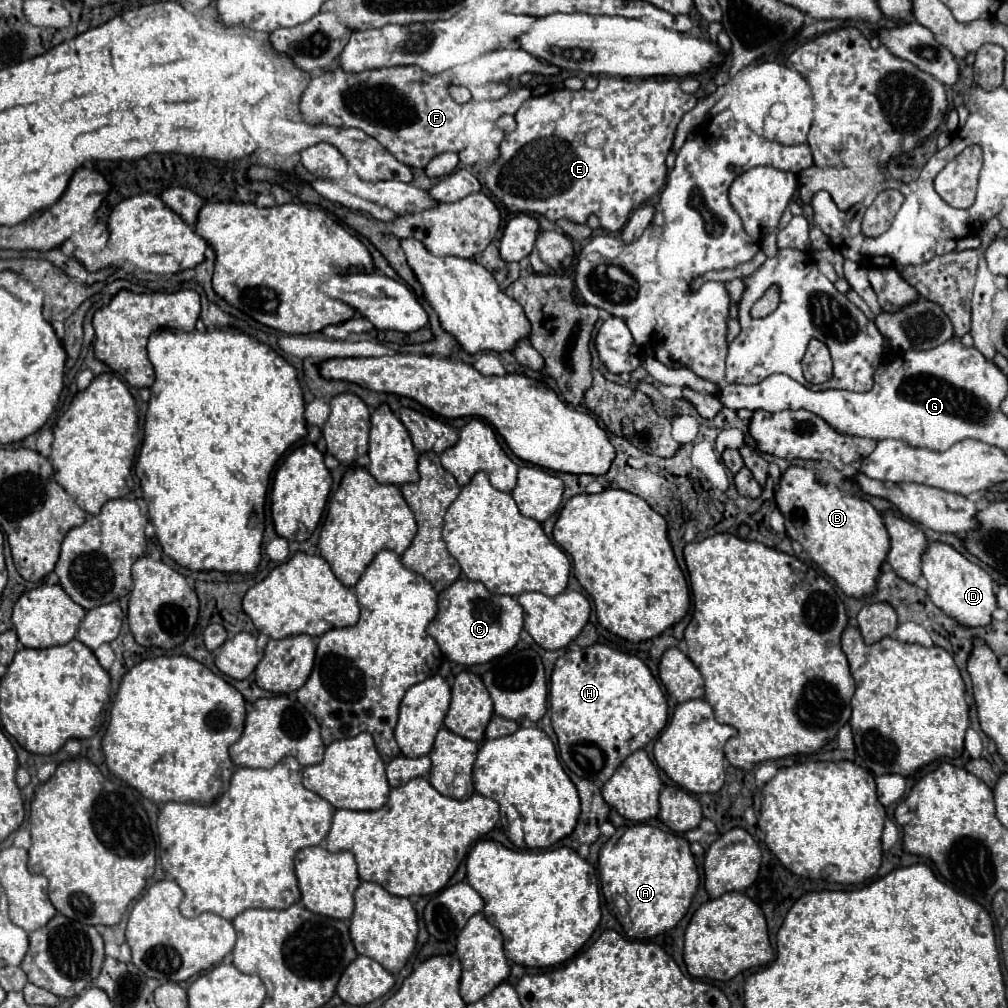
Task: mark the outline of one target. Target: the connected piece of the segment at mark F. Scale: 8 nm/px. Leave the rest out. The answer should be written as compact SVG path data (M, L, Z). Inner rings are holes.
M338 66L334 70L312 76L310 86L302 94L300 112L304 112L304 120L308 124L322 122L336 128L358 128L376 138L398 162L422 170L438 154L464 150L464 142L460 138L460 132L464 128L464 106L458 106L446 90L452 78L454 74L450 70L432 76L418 66L392 66L364 72L346 72Z

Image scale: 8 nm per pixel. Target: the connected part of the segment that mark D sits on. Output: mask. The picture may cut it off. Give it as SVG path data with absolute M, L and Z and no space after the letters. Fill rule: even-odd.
M930 542L924 556L922 556L922 576L928 582L928 594L932 602L948 616L956 618L964 626L986 626L992 620L992 610L996 608L996 594L994 594L994 580L986 570L982 570L978 564L972 564L968 558L964 558L958 550L954 550L950 544L944 542Z

